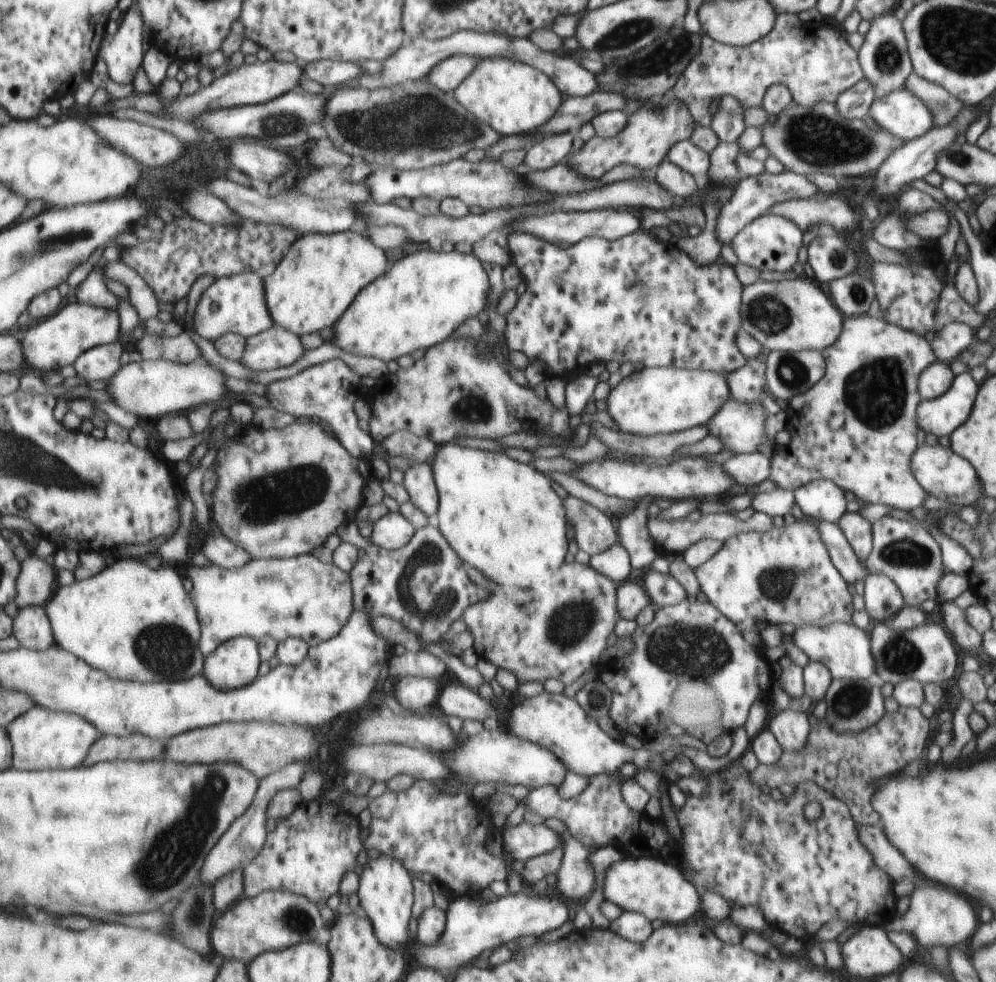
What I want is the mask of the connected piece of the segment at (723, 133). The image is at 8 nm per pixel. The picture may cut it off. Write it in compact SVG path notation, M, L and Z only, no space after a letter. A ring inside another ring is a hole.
M725 95L718 100L717 108L709 124L718 138L718 142L732 143L741 136L745 125L743 113L745 108L731 95Z

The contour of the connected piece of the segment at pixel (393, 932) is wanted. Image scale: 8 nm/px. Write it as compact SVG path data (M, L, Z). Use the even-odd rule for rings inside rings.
M380 854L375 859L367 860L360 874L357 874L356 891L358 904L365 911L368 920L372 922L374 932L381 944L385 944L385 948L395 948L403 952L411 941L407 924L409 924L411 902L413 902L413 890L407 871L401 864L401 860Z

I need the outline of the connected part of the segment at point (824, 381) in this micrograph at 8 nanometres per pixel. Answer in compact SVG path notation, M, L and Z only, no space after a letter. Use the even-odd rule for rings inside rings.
M845 317L844 331L831 347L820 351L825 370L818 380L803 394L787 401L786 422L789 430L787 446L773 446L769 476L777 489L794 492L812 480L830 480L849 490L855 498L865 503L882 504L898 510L913 510L923 506L926 492L909 472L909 458L917 446L916 408L919 406L917 376L935 361L929 343L918 333L891 324L881 317ZM835 414L843 416L838 430L831 430L827 420Z

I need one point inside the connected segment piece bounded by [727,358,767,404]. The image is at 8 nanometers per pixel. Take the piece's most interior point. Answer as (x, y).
(740, 384)

